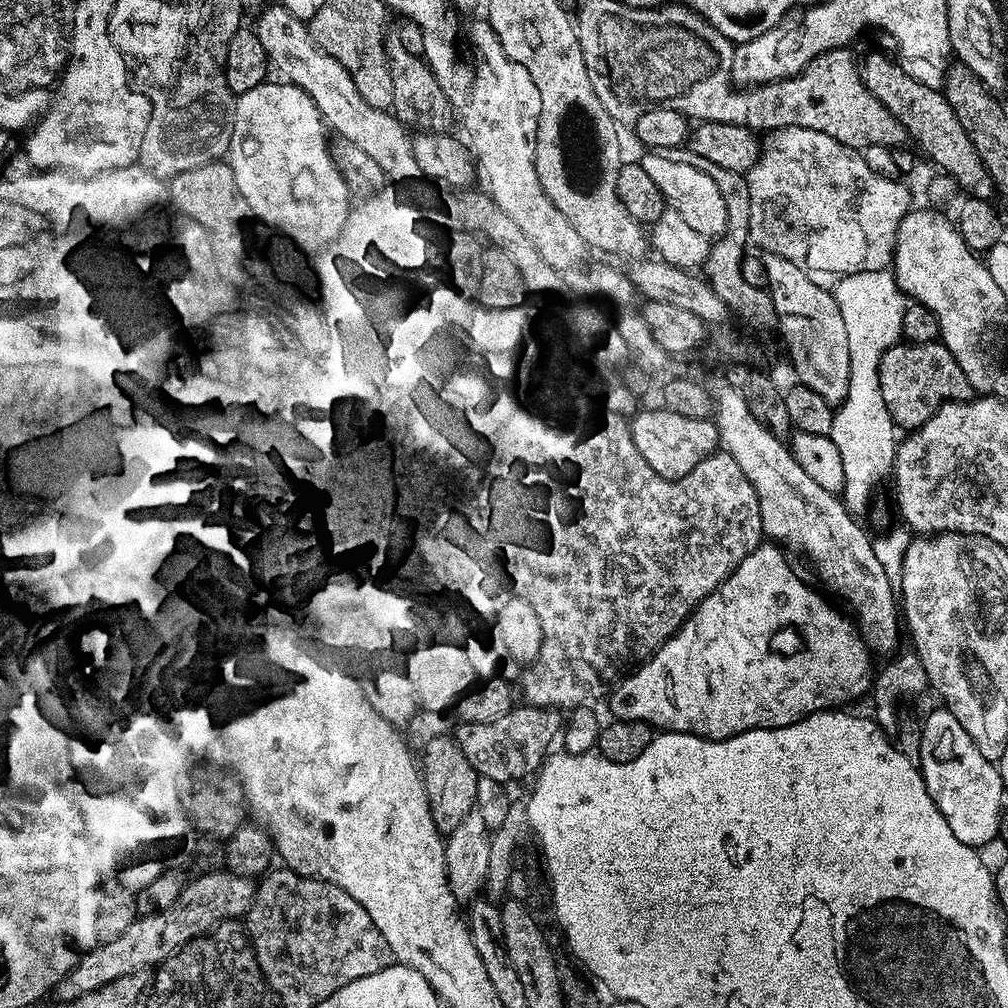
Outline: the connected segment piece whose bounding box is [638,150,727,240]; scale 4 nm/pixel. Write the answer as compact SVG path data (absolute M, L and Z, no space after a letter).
M648 150L644 153L646 154L640 156L638 161L662 192L667 205L679 212L689 227L709 240L723 235L727 224L727 210L724 198L714 180L704 174L699 165L694 166L682 160L668 158L666 156L669 155L656 150Z

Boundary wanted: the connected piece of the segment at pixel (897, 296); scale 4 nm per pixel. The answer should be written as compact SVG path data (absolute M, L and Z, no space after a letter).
M866 270L843 276L835 286L834 295L850 342L850 390L835 411L831 438L842 454L845 471L842 499L849 512L861 514L869 511L873 503L872 491L883 482L887 472L889 475L896 459L898 428L892 423L882 398L880 359L901 339L906 295L888 270Z

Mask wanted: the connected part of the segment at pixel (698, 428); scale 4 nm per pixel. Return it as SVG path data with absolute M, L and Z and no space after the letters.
M663 406L652 408L649 412L640 412L631 417L631 429L634 444L638 452L658 474L667 480L686 478L706 457L712 455L721 447L720 432L711 419L682 418L682 414L669 412Z

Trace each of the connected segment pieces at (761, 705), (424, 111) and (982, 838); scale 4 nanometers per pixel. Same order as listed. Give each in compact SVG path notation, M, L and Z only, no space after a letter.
M772 542L761 543L759 548L753 550L741 564L735 568L735 570L716 587L708 597L693 610L691 616L688 617L688 621L680 627L680 631L676 635L669 638L659 650L657 650L655 656L650 660L645 660L639 668L635 669L631 674L624 677L610 693L610 701L612 700L612 716L617 720L637 720L642 724L649 724L654 730L663 730L665 732L688 732L691 736L702 736L705 740L728 740L731 736L737 736L743 732L749 732L755 728L785 728L791 724L797 724L799 720L804 720L808 716L813 716L815 712L823 712L825 710L836 710L841 706L848 706L851 700L856 700L864 691L871 689L874 684L874 667L872 668L872 659L874 659L873 653L870 651L867 644L864 643L864 637L860 635L857 625L853 623L851 619L843 611L839 612L832 604L827 604L798 573L792 569L790 561L784 557L785 549L777 546Z
M392 30L385 35L384 49L390 66L390 82L394 86L394 102L391 111L394 115L412 130L425 132L446 132L453 126L454 109L446 98L442 86L438 86L438 78L426 70L426 65L421 57L410 54L406 46L402 46L399 31Z
M936 706L936 709L924 720L924 729L920 732L918 767L924 775L924 790L927 799L931 803L932 800L936 803L933 804L935 811L944 815L950 830L954 830L954 838L958 838L958 842L968 843L972 848L980 850L991 840L999 837L1000 815L1005 807L1003 804L1004 792L1006 792L1006 785L1000 777L1000 769L997 765L986 762L986 758L982 758L982 754L978 754L978 746L974 746L970 734L966 734L966 730L962 730L958 718L954 718L954 714L950 714L943 706Z

